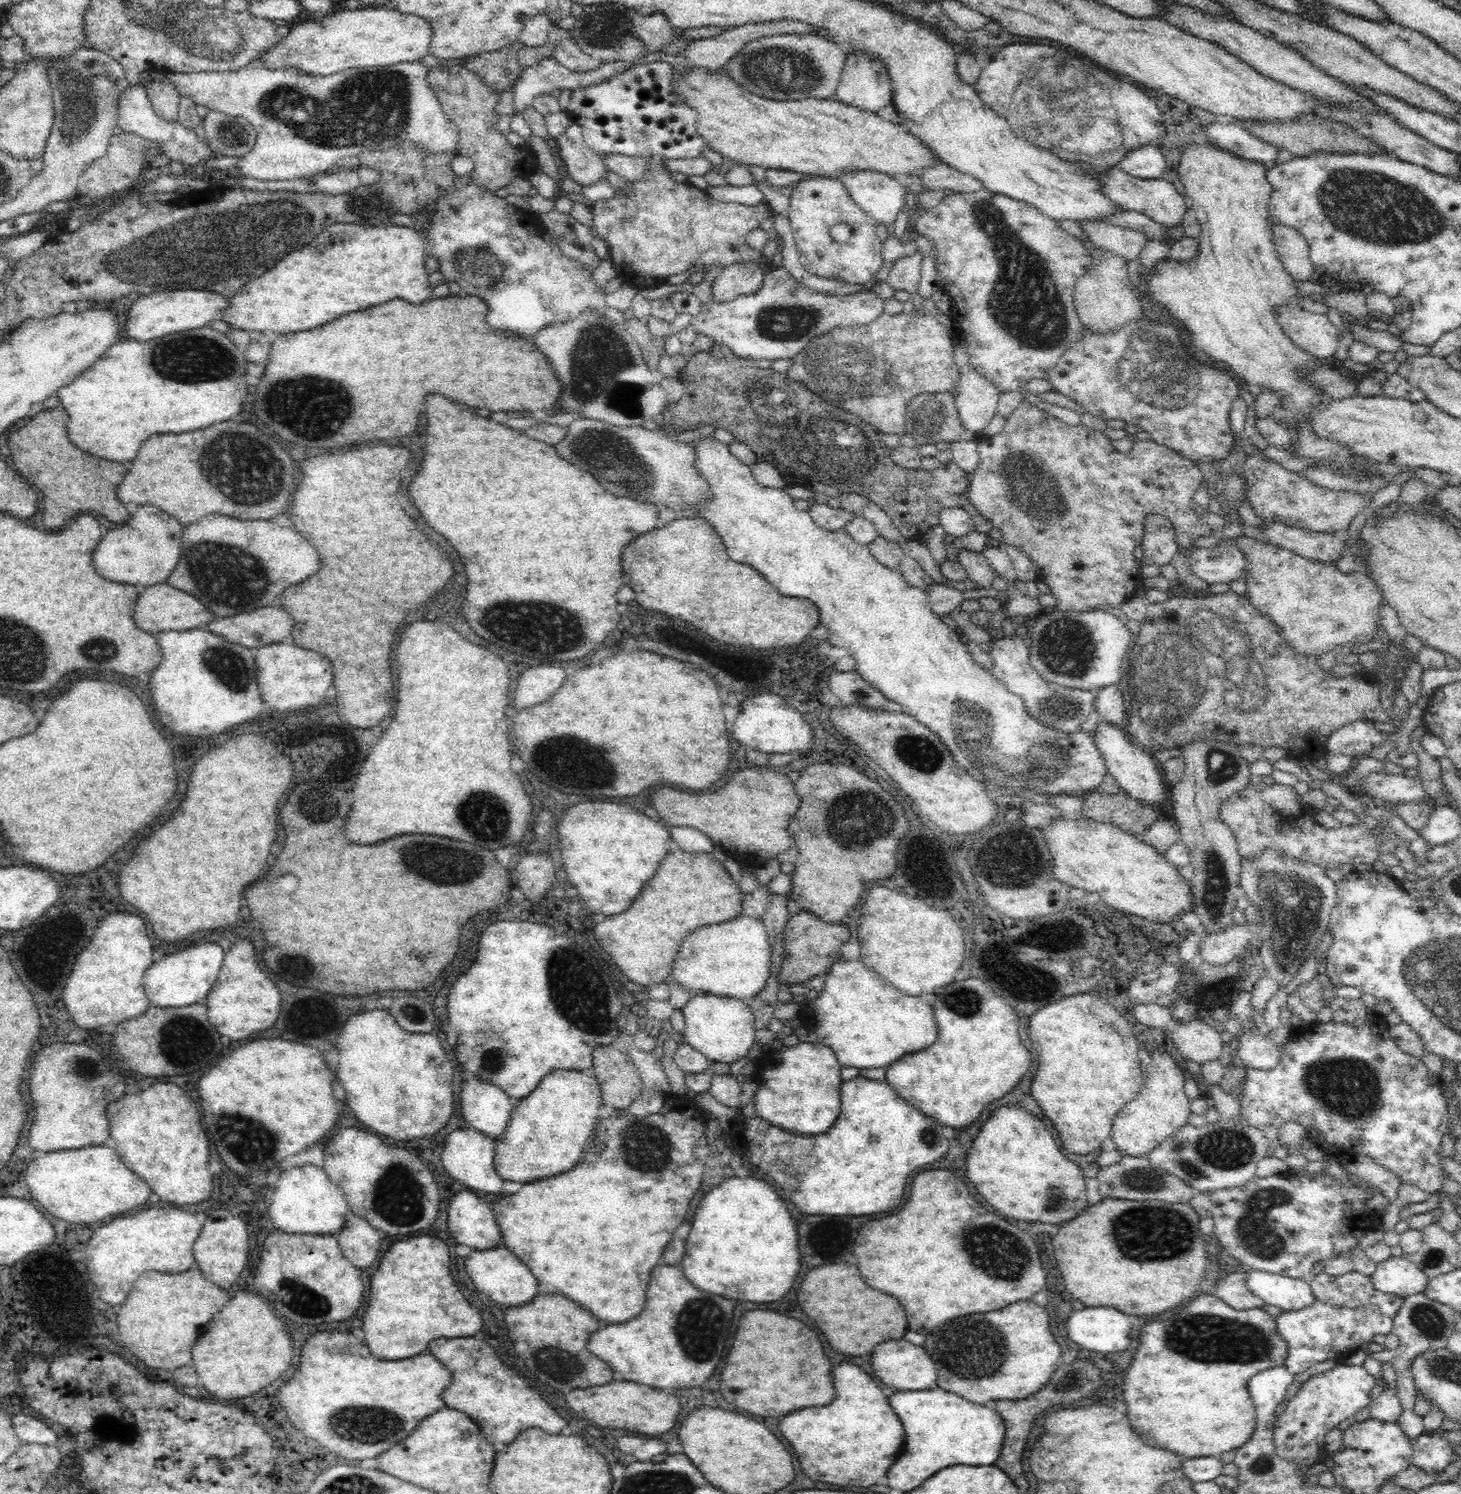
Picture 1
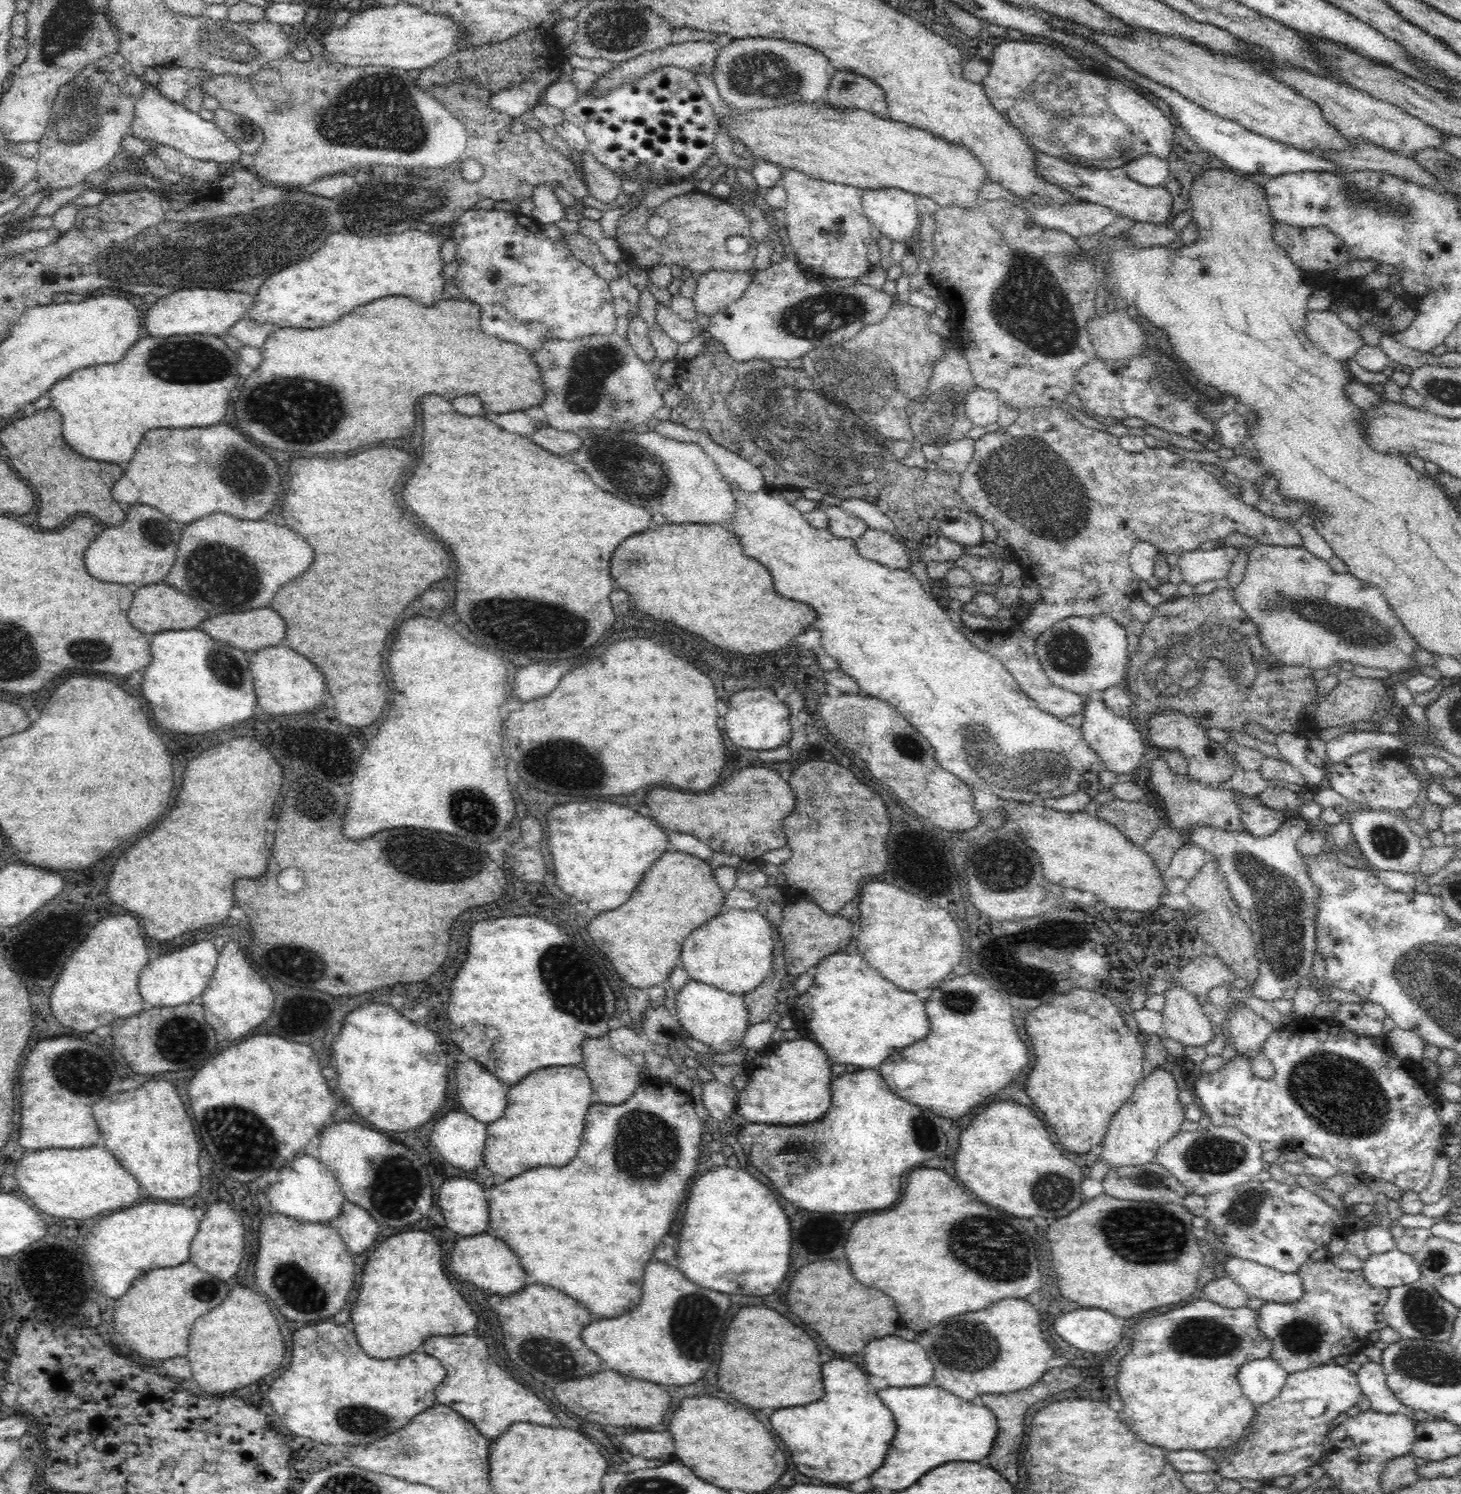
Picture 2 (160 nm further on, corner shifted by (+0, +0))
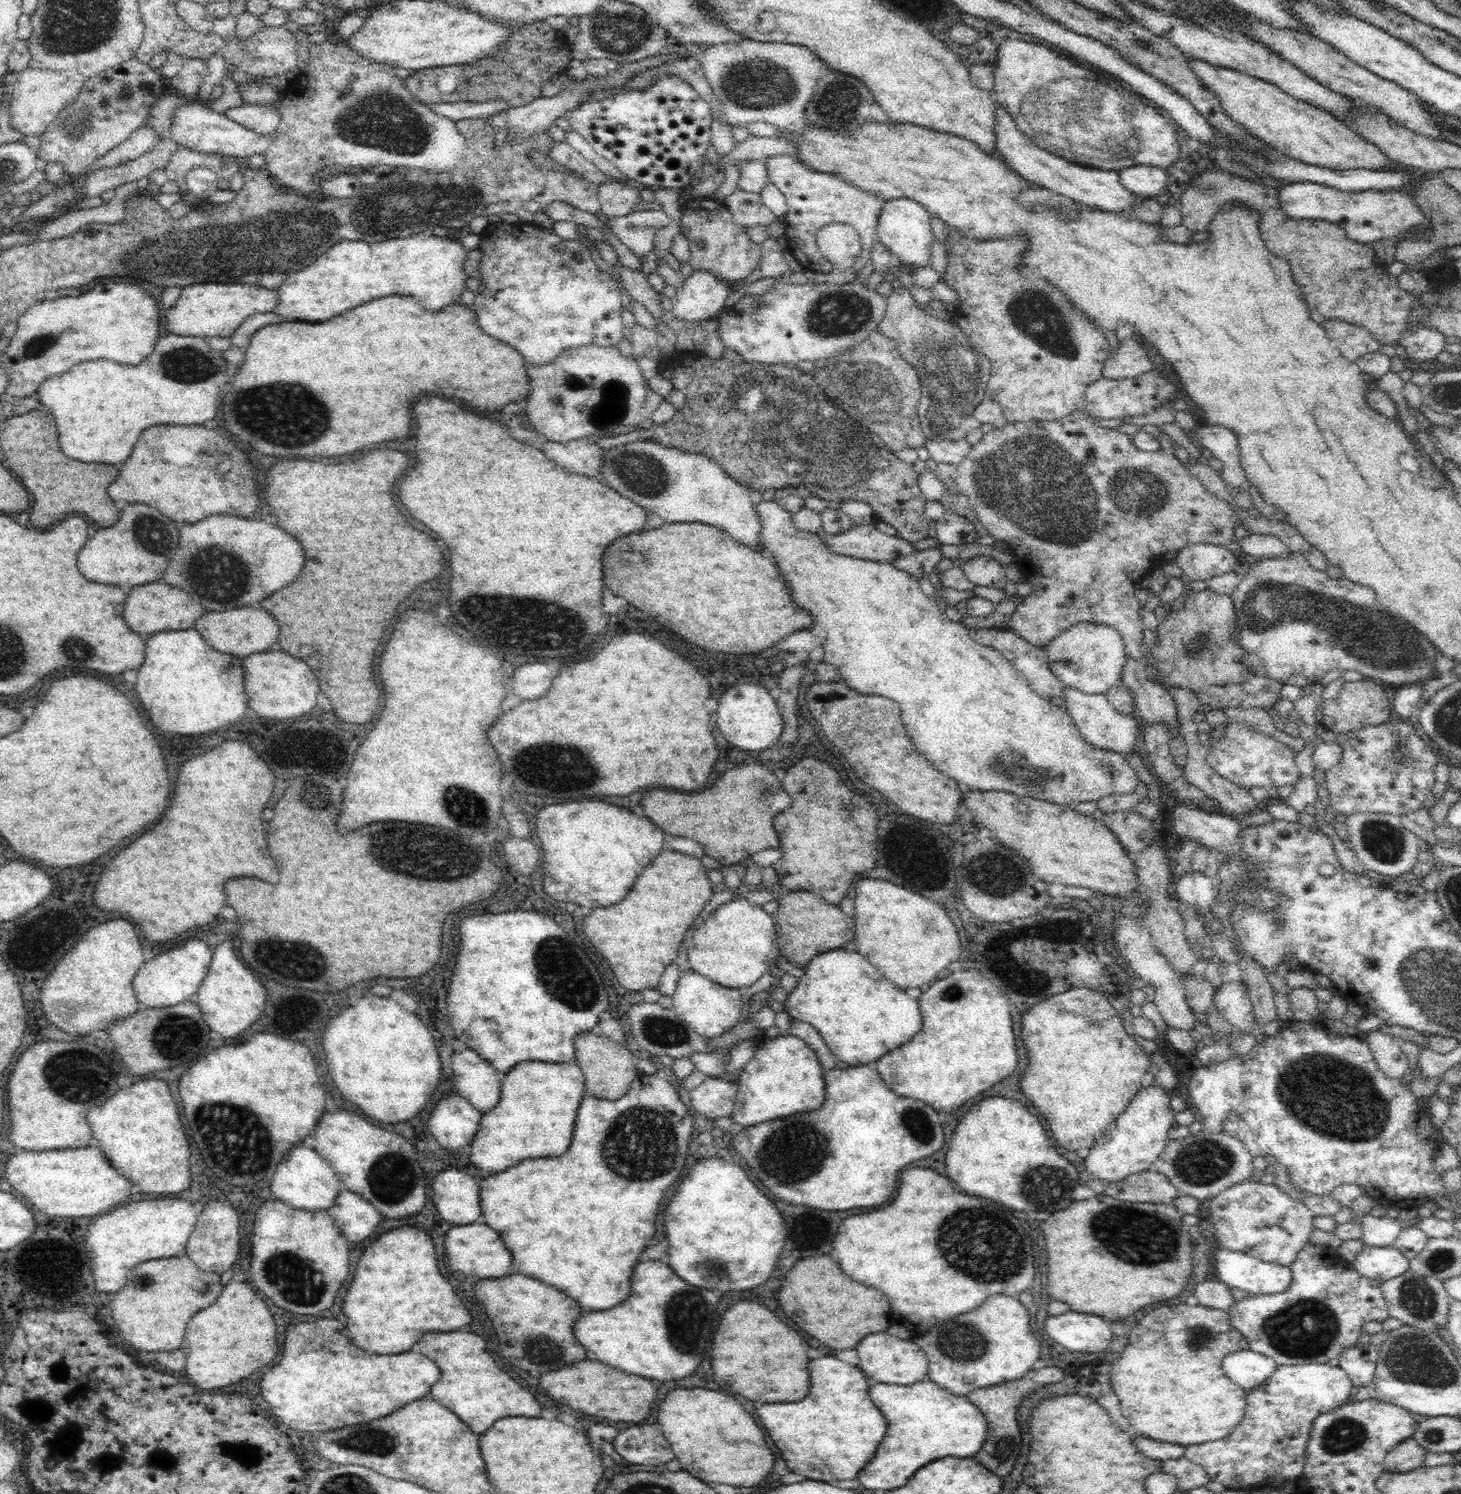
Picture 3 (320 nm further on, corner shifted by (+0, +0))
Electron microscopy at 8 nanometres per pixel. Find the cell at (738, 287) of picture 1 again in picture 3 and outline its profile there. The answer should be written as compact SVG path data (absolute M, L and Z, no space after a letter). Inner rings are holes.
M693 270L692 275L683 278L672 298L674 319L705 321L725 307L728 294L735 288L714 277L708 271Z

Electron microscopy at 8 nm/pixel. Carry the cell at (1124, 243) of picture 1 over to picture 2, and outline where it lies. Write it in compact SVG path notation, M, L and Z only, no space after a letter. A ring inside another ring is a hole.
M1139 222L1125 231L1125 234L1129 234L1129 242L1133 246L1167 246L1179 237L1179 231L1165 222Z

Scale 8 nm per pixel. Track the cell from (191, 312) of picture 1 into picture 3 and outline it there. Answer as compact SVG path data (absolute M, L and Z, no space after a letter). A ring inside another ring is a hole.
M199 283L186 286L172 310L166 312L166 328L177 336L230 337L236 328L256 312L272 312L280 304L277 292L258 285Z

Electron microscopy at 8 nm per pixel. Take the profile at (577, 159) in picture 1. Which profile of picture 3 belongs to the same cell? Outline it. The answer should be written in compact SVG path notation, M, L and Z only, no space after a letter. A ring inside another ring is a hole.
M616 179L601 184L597 189L601 204L600 214L604 218L628 216L633 208L642 202L639 188L636 185L621 183Z

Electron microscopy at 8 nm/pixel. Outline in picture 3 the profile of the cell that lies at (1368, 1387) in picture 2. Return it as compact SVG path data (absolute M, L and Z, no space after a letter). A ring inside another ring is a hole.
M1368 1342L1352 1344L1344 1348L1336 1358L1338 1366L1345 1370L1346 1375L1355 1389L1373 1387L1376 1362L1378 1360L1377 1346Z

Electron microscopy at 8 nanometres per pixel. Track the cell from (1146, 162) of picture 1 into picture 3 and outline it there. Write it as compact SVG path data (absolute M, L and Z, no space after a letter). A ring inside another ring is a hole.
M1138 165L1118 170L1120 183L1124 190L1140 197L1156 197L1166 188L1168 172L1166 168Z

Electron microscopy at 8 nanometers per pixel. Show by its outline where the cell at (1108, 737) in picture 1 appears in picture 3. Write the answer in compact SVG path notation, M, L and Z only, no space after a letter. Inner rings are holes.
M1063 685L1062 698L1065 700L1066 712L1088 744L1093 744L1110 752L1119 752L1124 756L1130 755L1130 752L1134 750L1136 736L1139 732L1136 729L1137 718L1116 712L1108 700L1107 693L1087 695L1077 688Z

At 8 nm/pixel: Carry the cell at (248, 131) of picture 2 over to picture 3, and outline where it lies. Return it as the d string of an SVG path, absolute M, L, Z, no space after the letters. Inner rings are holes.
M243 103L241 106L226 110L225 115L230 120L235 120L238 124L260 134L275 132L281 121L278 109L271 104Z

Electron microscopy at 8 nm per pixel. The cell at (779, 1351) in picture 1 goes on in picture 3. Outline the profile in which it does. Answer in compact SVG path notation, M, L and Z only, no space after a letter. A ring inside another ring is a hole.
M740 1300L726 1308L720 1326L712 1338L712 1370L720 1388L740 1394L752 1402L784 1402L802 1400L810 1388L806 1370L806 1340L790 1326L778 1320L766 1306Z

